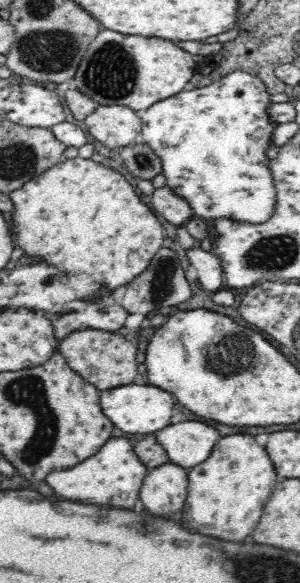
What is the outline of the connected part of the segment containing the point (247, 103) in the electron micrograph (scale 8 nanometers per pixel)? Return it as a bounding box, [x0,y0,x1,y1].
[137,72,277,224]

